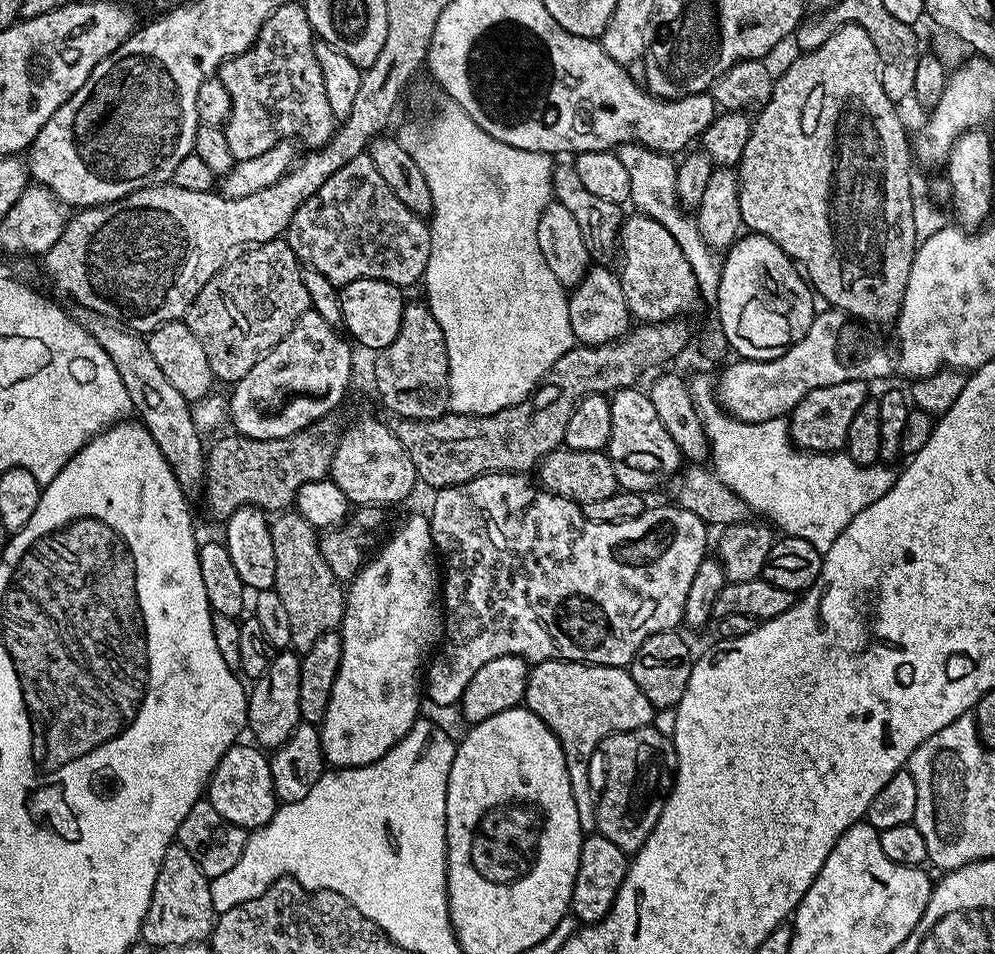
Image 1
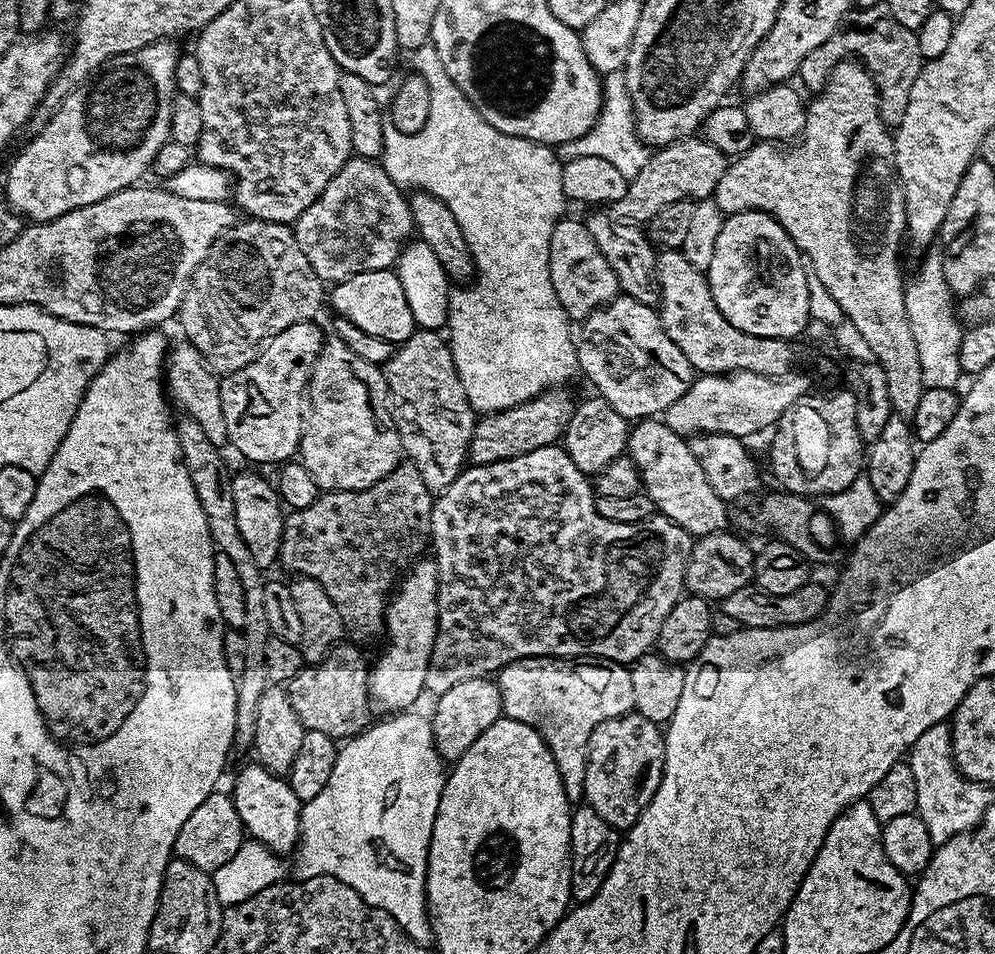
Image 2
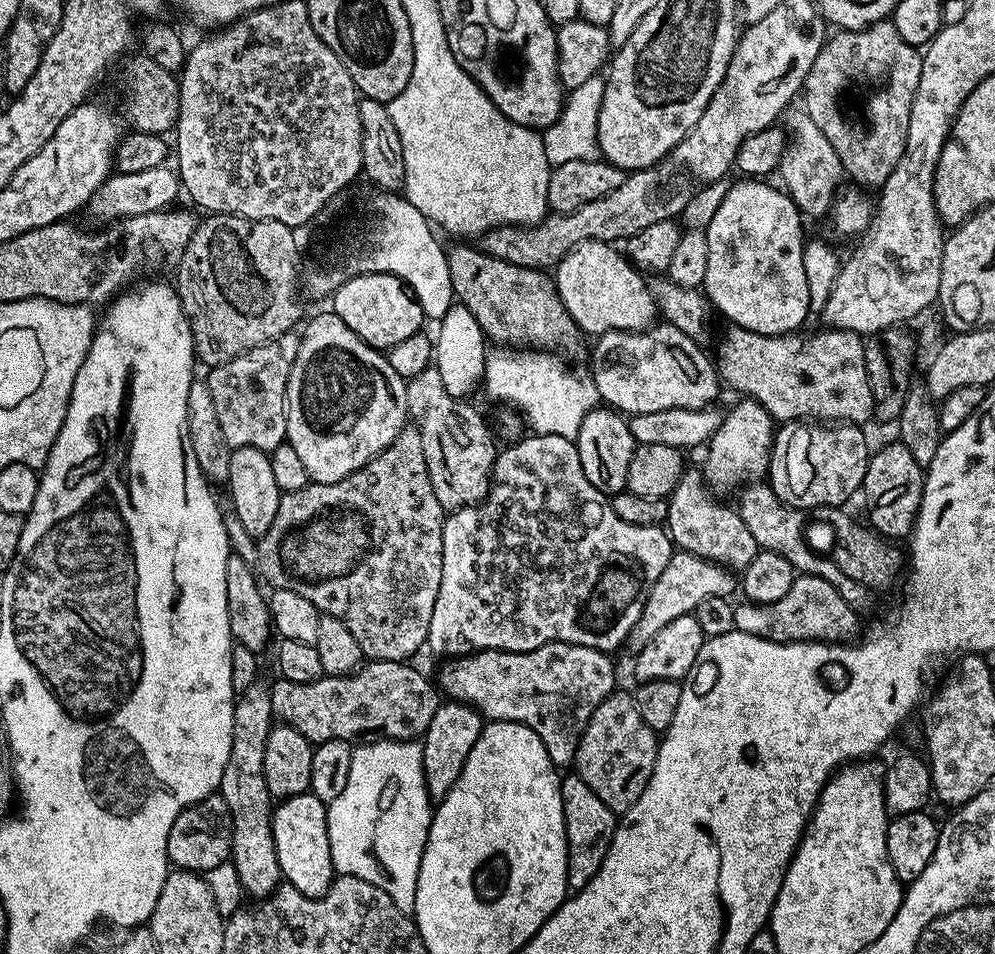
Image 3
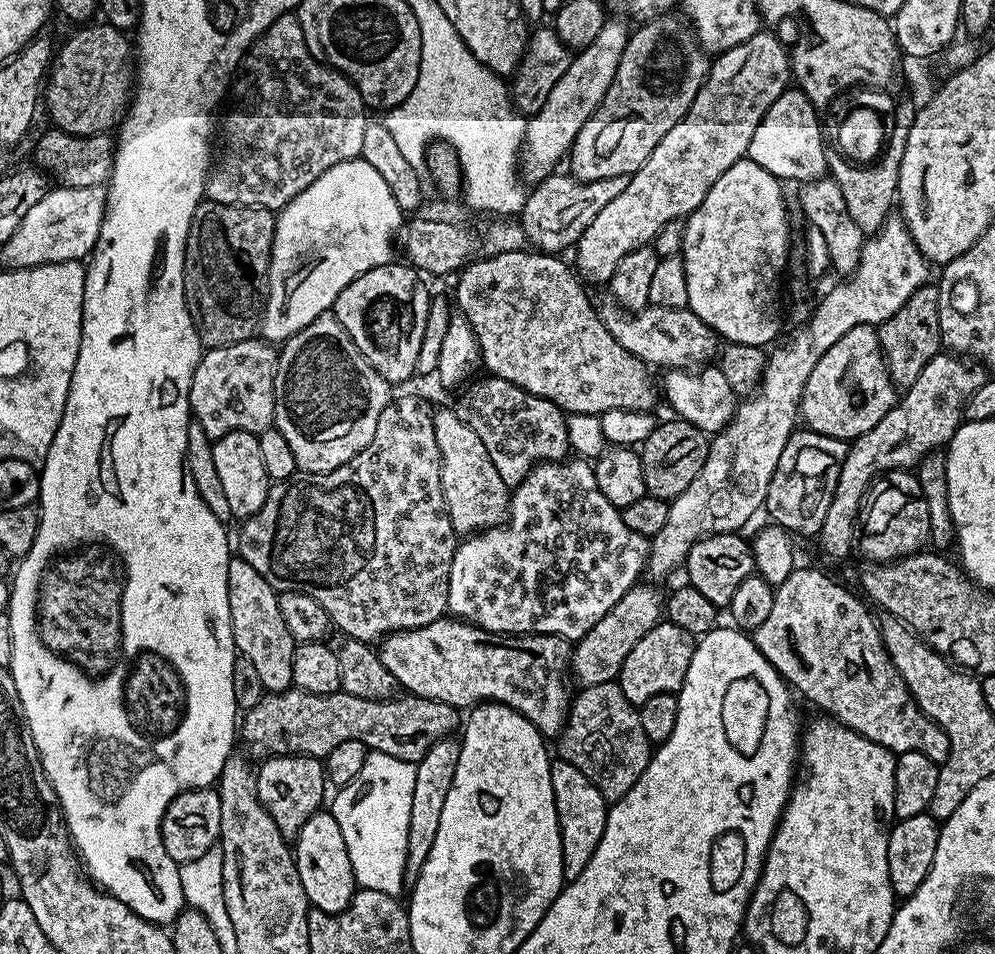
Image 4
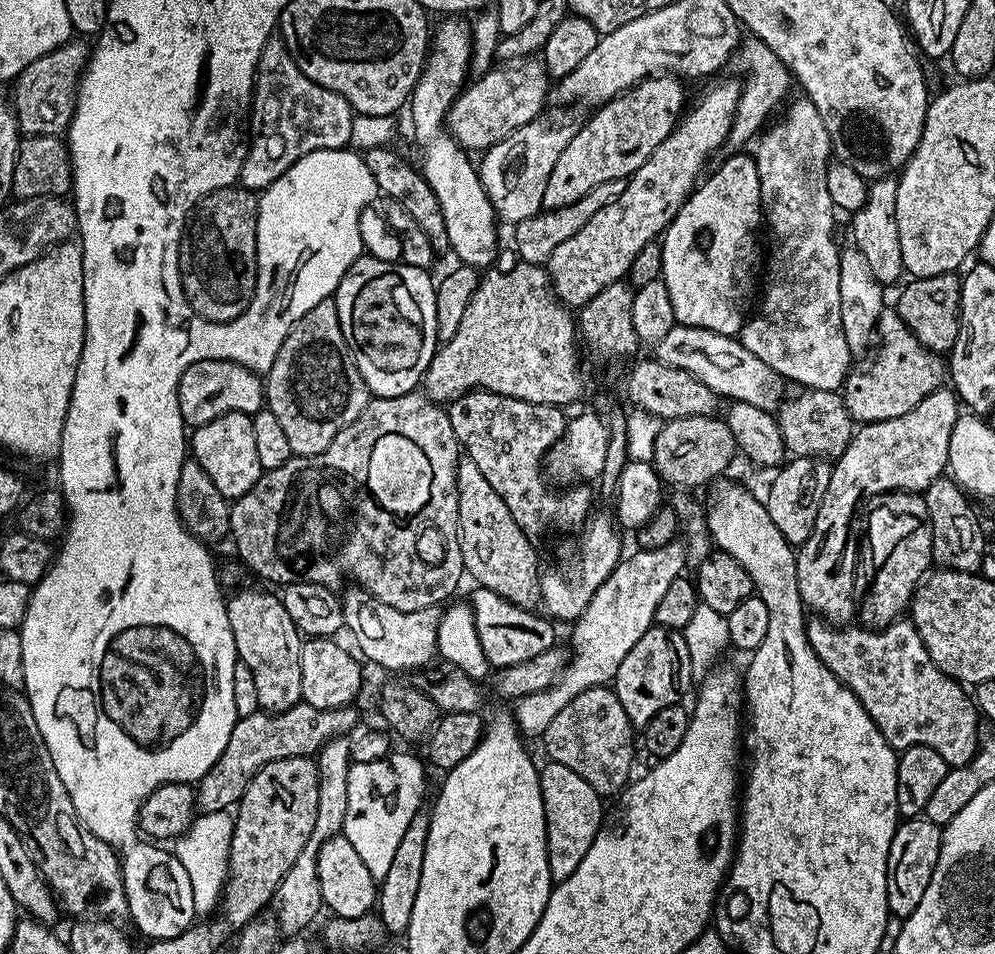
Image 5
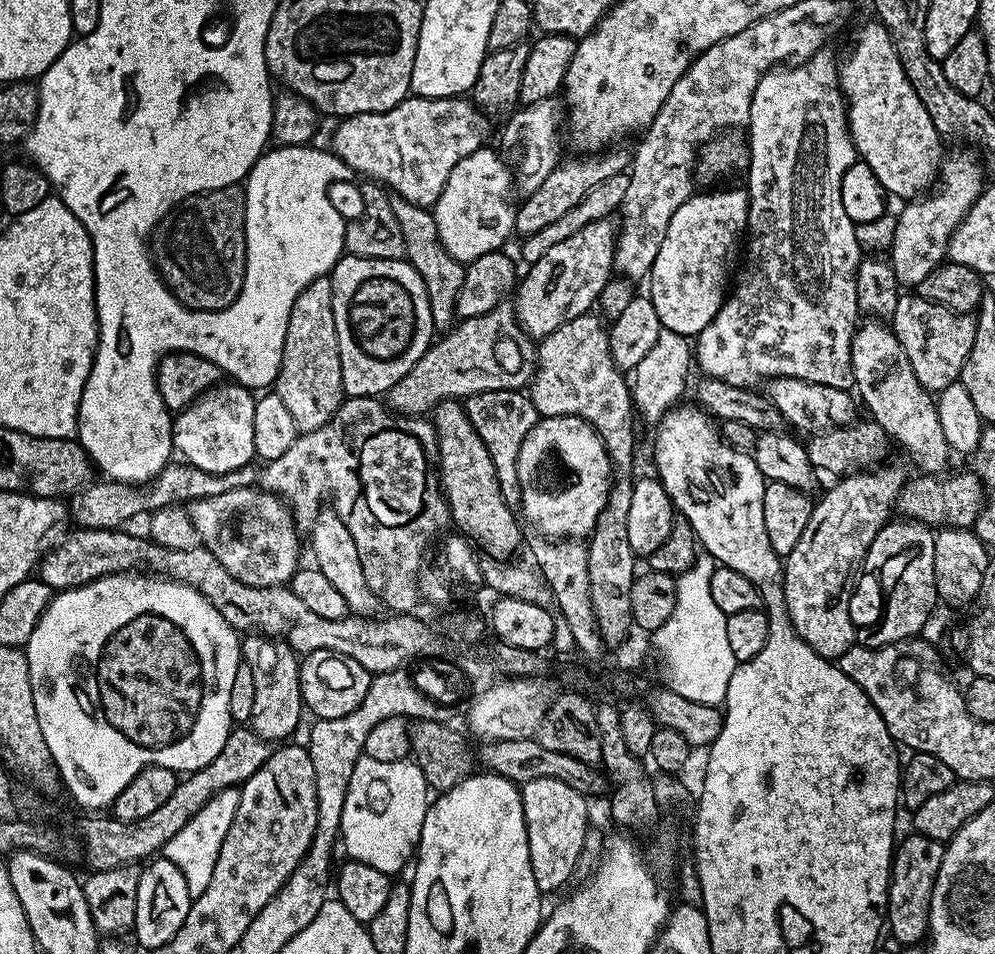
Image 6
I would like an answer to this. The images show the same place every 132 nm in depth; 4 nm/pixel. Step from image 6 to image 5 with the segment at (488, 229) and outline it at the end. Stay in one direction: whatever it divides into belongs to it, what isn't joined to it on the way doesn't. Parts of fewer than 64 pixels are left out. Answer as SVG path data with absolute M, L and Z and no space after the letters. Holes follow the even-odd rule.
M560 106L555 110L557 112L549 111L526 122L526 126L514 130L514 134L484 149L479 157L478 171L482 186L497 217L503 223L505 220L509 226L522 223L544 208L546 182L550 179L550 173L554 171L554 162L558 162L562 150L566 150L570 138L574 138L582 123L582 116L572 112L576 110L571 107Z

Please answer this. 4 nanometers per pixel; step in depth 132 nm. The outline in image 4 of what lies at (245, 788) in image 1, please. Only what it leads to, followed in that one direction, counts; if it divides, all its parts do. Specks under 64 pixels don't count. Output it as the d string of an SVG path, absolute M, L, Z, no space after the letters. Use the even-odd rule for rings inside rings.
M331 811L316 812L294 837L294 855L298 866L298 878L302 878L302 890L306 890L309 905L317 912L341 912L350 906L358 891L354 866L350 866L350 853L342 838L342 829Z

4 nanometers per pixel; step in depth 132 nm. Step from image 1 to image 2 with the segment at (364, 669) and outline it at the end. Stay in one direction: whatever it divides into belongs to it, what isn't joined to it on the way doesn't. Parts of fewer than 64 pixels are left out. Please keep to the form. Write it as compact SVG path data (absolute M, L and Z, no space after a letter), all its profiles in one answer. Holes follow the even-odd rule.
M421 558L415 561L400 582L396 597L394 592L386 604L388 645L385 646L380 661L371 669L368 681L368 690L375 707L385 708L385 713L388 714L411 709L415 705L412 703L424 692L426 670L430 666L430 654L434 650L438 618L436 594L440 591L440 582L436 579L435 559Z

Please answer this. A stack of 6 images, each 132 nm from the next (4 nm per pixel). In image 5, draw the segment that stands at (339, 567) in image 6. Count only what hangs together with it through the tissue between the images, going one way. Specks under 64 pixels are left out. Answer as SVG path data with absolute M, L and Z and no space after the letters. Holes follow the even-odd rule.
M359 586L345 587L342 592L344 605L344 628L352 631L356 644L360 647L359 655L365 661L377 664L380 668L389 668L389 673L404 674L411 668L424 668L437 655L436 639L441 609L437 606L426 606L422 610L407 612L394 610L378 598Z

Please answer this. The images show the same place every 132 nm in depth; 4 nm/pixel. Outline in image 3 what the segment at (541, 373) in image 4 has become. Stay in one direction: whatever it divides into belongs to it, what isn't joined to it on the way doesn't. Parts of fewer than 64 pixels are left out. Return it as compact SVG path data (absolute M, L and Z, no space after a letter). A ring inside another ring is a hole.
M456 242L453 248L447 249L448 265L450 266L450 282L452 295L459 303L468 307L485 337L493 345L511 346L524 350L531 346L536 350L560 350L556 348L576 348L582 339L582 333L577 328L574 318L566 310L562 298L556 289L556 281L547 271L539 268L523 268L505 260L499 260L480 251L479 247L468 242Z

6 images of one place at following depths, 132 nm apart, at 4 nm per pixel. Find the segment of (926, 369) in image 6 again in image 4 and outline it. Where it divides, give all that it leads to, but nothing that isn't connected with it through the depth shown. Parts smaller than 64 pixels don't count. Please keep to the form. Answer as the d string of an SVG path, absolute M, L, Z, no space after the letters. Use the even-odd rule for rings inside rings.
M856 325L854 326L854 330L850 330L846 334L842 334L842 338L838 338L838 342L834 342L834 346L830 346L830 350L826 350L826 354L822 354L822 358L818 358L818 362L814 366L814 370L810 370L810 378L808 381L804 383L804 392L800 396L800 407L798 409L799 415L802 417L804 415L804 420L809 429L811 431L817 432L818 434L822 434L823 436L829 436L830 438L834 438L835 440L842 440L845 442L851 442L853 440L858 439L862 434L866 434L870 430L874 430L874 426L878 426L878 422L882 422L882 418L886 418L886 414L889 412L890 409L894 407L896 401L898 399L898 389L895 384L893 384L892 379L890 378L890 374L888 373L888 365L884 363L884 354L880 351L880 338L877 332L877 329L873 327L873 325Z

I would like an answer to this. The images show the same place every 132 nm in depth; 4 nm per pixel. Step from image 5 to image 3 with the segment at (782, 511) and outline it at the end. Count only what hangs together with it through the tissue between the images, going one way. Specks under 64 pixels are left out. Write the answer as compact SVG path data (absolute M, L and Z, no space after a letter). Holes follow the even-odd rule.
M788 422L781 428L772 442L766 480L782 502L801 510L841 507L861 491L870 455L863 427L843 422Z

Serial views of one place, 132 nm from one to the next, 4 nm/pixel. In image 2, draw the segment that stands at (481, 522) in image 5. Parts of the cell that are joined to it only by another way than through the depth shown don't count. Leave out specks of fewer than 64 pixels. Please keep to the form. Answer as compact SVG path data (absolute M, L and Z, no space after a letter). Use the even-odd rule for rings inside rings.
M417 330L393 351L392 357L382 366L382 371L388 383L392 418L396 421L403 455L411 464L418 466L418 474L422 474L422 482L426 482L429 492L445 492L469 463L468 444L472 441L478 419L456 373L449 341L439 331Z

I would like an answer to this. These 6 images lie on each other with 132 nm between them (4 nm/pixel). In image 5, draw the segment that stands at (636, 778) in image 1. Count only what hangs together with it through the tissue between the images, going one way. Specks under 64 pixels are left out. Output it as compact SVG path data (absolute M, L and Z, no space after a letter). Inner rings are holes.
M605 686L587 688L578 694L578 698L574 698L574 702L569 702L550 721L550 726L546 726L542 743L551 763L570 766L574 774L586 778L586 782L594 786L599 796L608 798L623 792L633 775L632 763L636 760L638 740L632 735L634 729L630 718L626 718L626 710L622 710L622 702L618 702L611 687Z

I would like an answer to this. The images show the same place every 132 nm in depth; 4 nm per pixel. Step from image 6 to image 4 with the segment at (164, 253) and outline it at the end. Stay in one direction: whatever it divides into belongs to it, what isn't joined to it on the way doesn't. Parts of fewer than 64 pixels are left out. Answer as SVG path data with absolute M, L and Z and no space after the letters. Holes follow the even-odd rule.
M205 199L194 210L190 230L186 238L186 246L184 247L184 297L188 303L192 320L199 329L200 343L205 349L230 346L243 340L251 340L257 335L262 324L264 303L268 301L268 271L270 270L271 246L274 242L275 224L276 216L273 209L270 208L242 208L239 204L223 204L222 202Z

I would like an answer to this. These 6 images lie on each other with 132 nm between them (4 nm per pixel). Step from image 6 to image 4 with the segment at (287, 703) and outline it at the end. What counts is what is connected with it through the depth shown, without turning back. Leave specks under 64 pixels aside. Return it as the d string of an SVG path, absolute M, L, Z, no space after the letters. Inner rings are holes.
M239 558L228 562L228 597L230 598L230 626L234 634L236 651L239 655L250 658L257 674L260 676L265 693L287 692L293 687L294 654L296 641L286 630L282 622L282 610L278 610L278 593L276 589L250 566L250 562Z

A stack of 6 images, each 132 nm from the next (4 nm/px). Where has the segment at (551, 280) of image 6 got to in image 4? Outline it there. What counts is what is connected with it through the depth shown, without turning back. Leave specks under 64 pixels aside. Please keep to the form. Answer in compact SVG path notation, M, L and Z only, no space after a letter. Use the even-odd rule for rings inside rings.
M775 31L755 32L746 38L746 42L719 53L711 61L704 85L698 90L690 110L680 119L678 126L674 126L674 130L670 130L670 134L666 134L666 138L654 146L654 154L650 154L644 165L628 177L626 190L622 190L622 194L618 194L618 198L606 205L598 213L598 218L590 222L590 226L586 226L582 238L574 246L574 268L585 281L611 281L618 262L622 262L630 250L649 247L666 222L688 217L702 202L702 198L710 194L710 186L714 186L714 182L718 182L718 178L722 178L722 174L726 174L734 162L747 157L750 138L754 138L758 122L762 122L766 110L774 106L774 102L790 87L793 79L789 49L786 44L784 48L783 42L772 32Z

